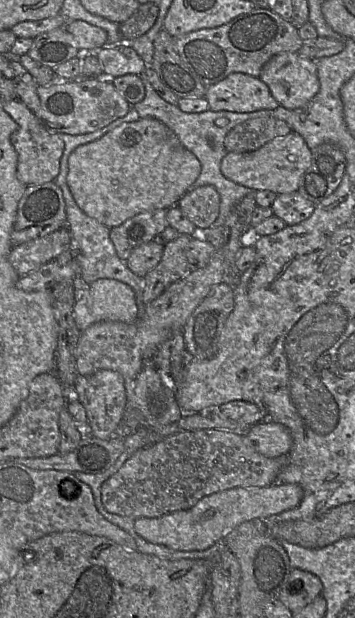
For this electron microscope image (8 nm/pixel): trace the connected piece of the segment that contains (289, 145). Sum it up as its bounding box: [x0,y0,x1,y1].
[221,132,312,194]

